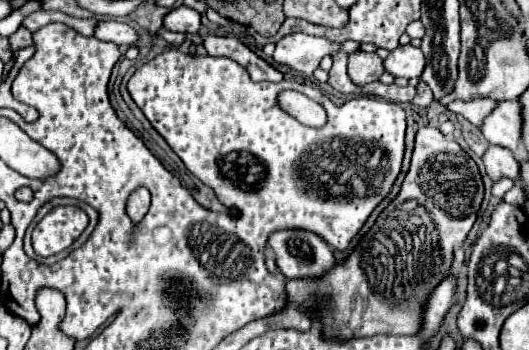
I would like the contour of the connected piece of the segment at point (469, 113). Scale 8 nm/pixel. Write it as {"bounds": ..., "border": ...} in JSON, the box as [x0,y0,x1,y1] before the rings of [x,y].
{"bounds":[448,98,498,128],"border":[[[480,98],[480,100],[470,100],[470,102],[454,100],[448,104],[448,110],[464,116],[466,120],[470,120],[474,126],[480,128],[484,118],[490,116],[490,112],[494,110],[494,106],[498,106],[498,100],[492,100],[492,98]]]}

